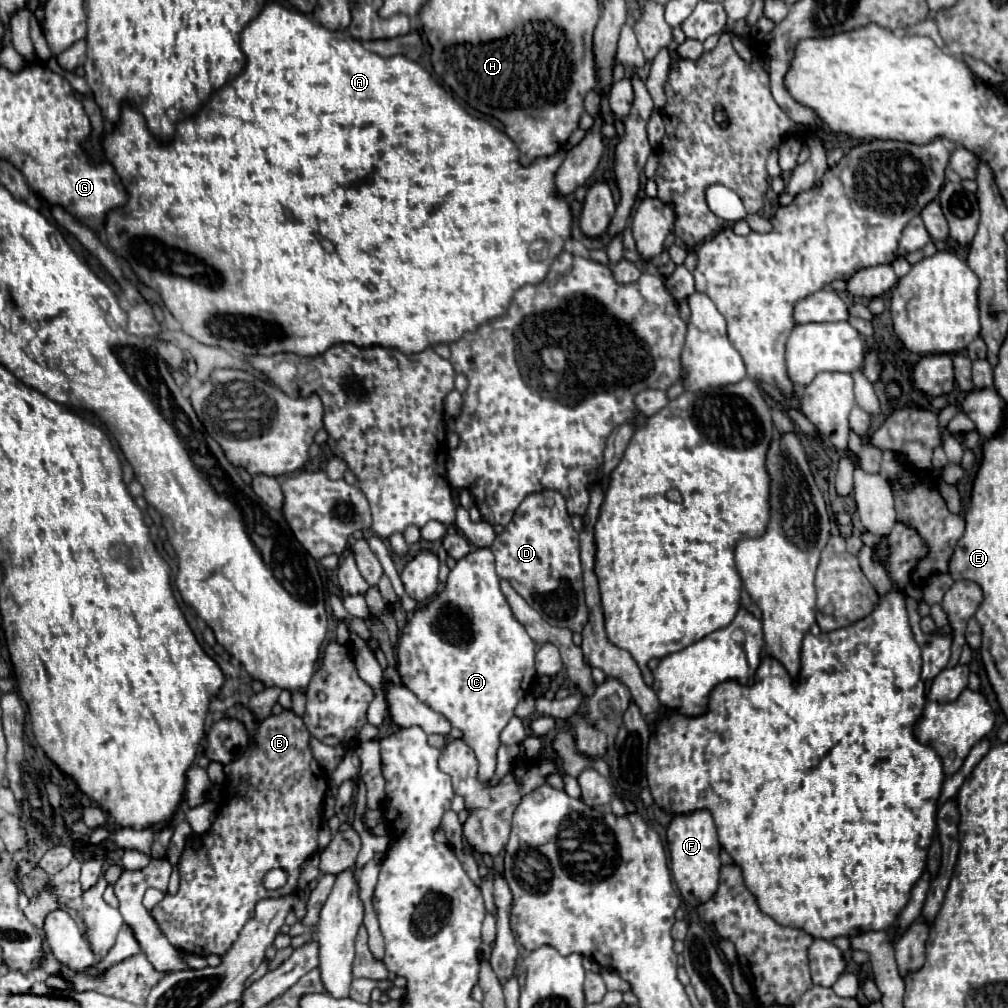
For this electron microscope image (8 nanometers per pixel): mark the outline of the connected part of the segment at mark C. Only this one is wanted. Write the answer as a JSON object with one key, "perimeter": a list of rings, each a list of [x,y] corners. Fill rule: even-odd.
{"perimeter":[[[477,548],[461,558],[449,572],[445,590],[435,594],[427,606],[415,610],[413,618],[403,628],[397,646],[399,676],[403,684],[429,708],[447,716],[453,728],[463,732],[465,744],[473,748],[479,760],[477,776],[481,782],[489,782],[493,778],[497,766],[497,748],[501,746],[499,734],[513,718],[517,702],[529,694],[535,676],[535,650],[537,644],[511,616],[507,600],[503,600],[491,548]]]}

